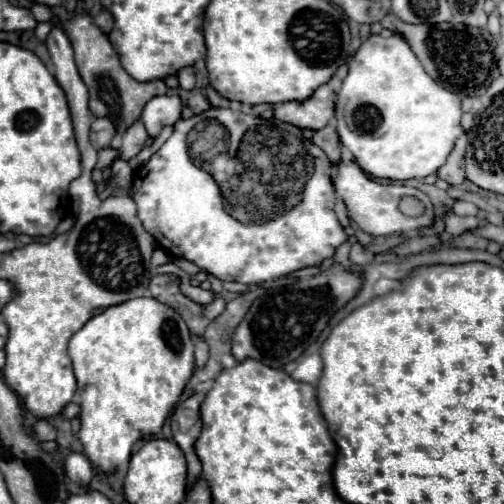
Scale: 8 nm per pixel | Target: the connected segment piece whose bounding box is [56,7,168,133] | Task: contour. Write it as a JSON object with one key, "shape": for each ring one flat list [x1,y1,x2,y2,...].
{"shape":[[56,7,56,17,62,19,62,25,68,31,68,37,72,41,74,55,76,55,76,67,80,71,82,81,88,85,90,111,92,111,94,117,108,117,108,119,112,119,116,131,124,133,128,127,132,127,140,119,142,107,150,99,168,93,168,87,166,87,166,83,162,79,146,81,146,83,138,83,136,79,132,79,124,71,124,67,120,65,118,53,110,45,108,37,104,33,100,33,100,29,94,25,94,19,88,13,68,15,66,9]]}

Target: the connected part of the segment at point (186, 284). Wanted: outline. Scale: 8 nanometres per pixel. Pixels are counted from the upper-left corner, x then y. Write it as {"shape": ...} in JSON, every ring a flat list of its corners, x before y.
{"shape":[[180,281,180,291,182,291,188,299,192,299,192,301,196,301,196,303,202,303,202,305,206,305,206,303,210,303,210,301,214,299,212,291,194,287,194,285,190,285,190,281]]}

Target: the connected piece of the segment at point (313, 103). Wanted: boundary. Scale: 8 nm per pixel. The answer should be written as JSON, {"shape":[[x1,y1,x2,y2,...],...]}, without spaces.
{"shape":[[322,85,306,101,290,101,274,107,274,117,278,121,292,123,300,129,318,131,326,127,334,115,334,91,328,85]]}

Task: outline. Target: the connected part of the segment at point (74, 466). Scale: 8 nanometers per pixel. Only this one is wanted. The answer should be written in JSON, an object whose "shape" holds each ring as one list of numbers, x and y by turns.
{"shape":[[70,453,64,459,64,467,66,467,66,475,72,481,76,481,80,485,88,485,90,483,90,479,92,479,92,465,86,459,86,455,82,455,82,453]]}

